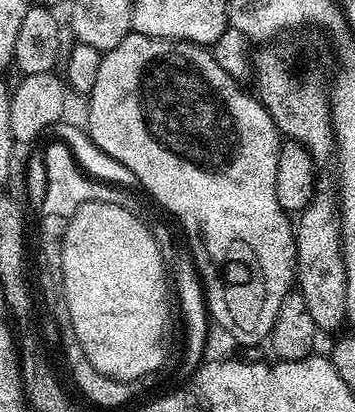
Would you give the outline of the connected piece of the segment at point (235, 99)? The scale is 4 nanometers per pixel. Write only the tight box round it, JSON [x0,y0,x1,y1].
[84,32,296,346]

